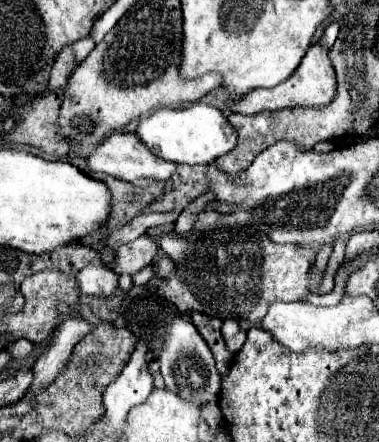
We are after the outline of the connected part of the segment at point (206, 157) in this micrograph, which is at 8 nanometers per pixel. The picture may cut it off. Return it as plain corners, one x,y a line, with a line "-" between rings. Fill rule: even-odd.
190,104
182,108
160,108
140,120
136,128
140,142
158,158
176,164
212,164
218,156
228,154
236,146
236,130
228,124
226,116
206,104

